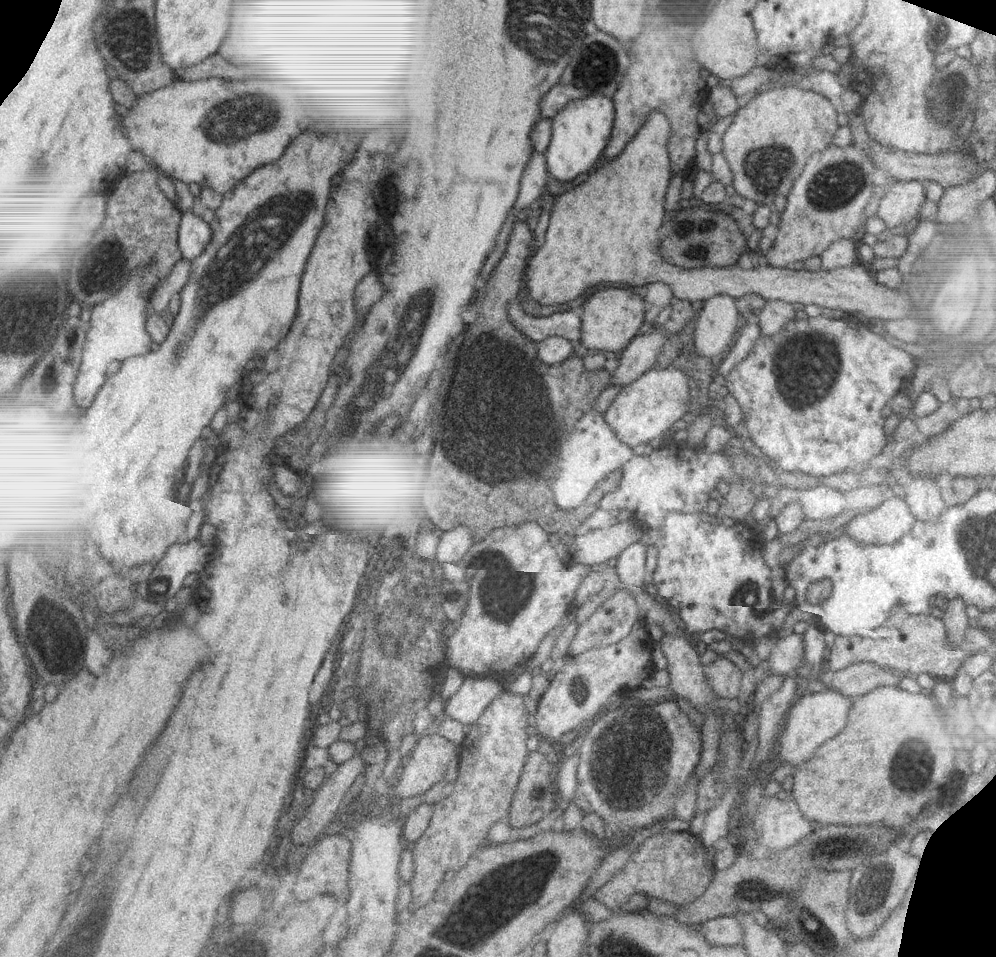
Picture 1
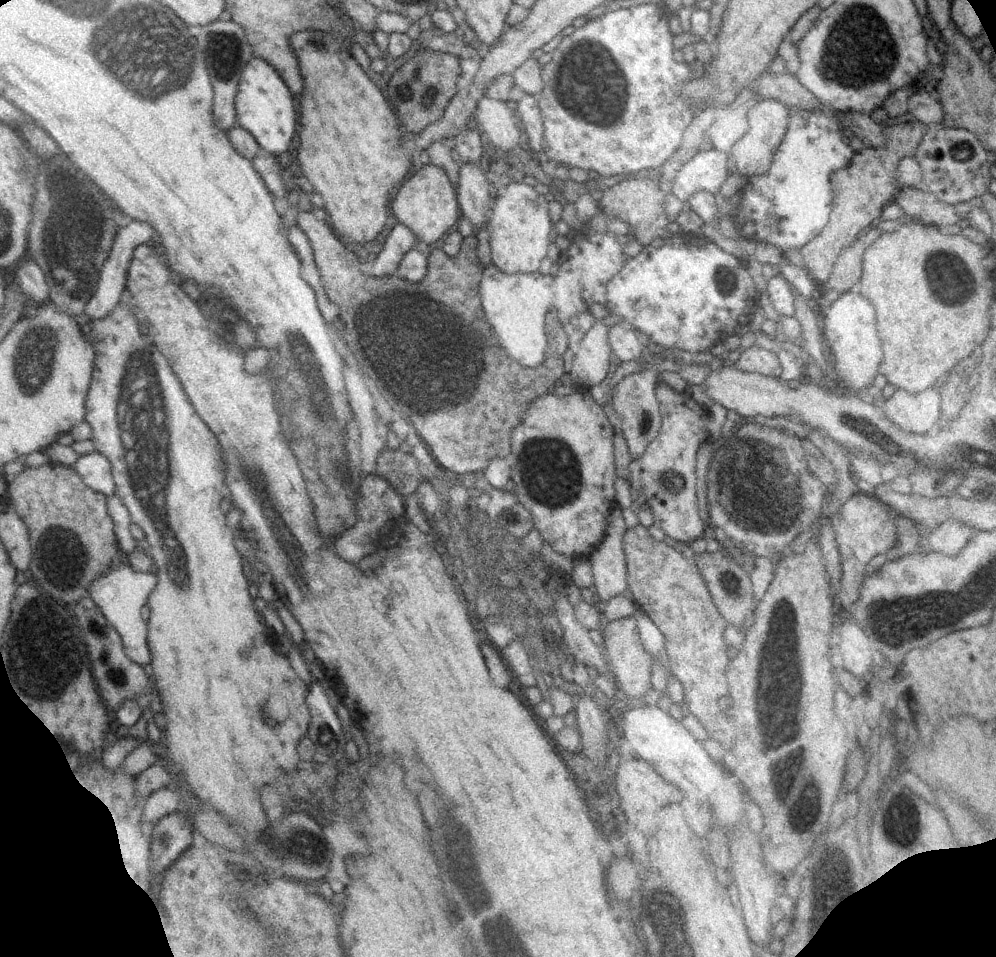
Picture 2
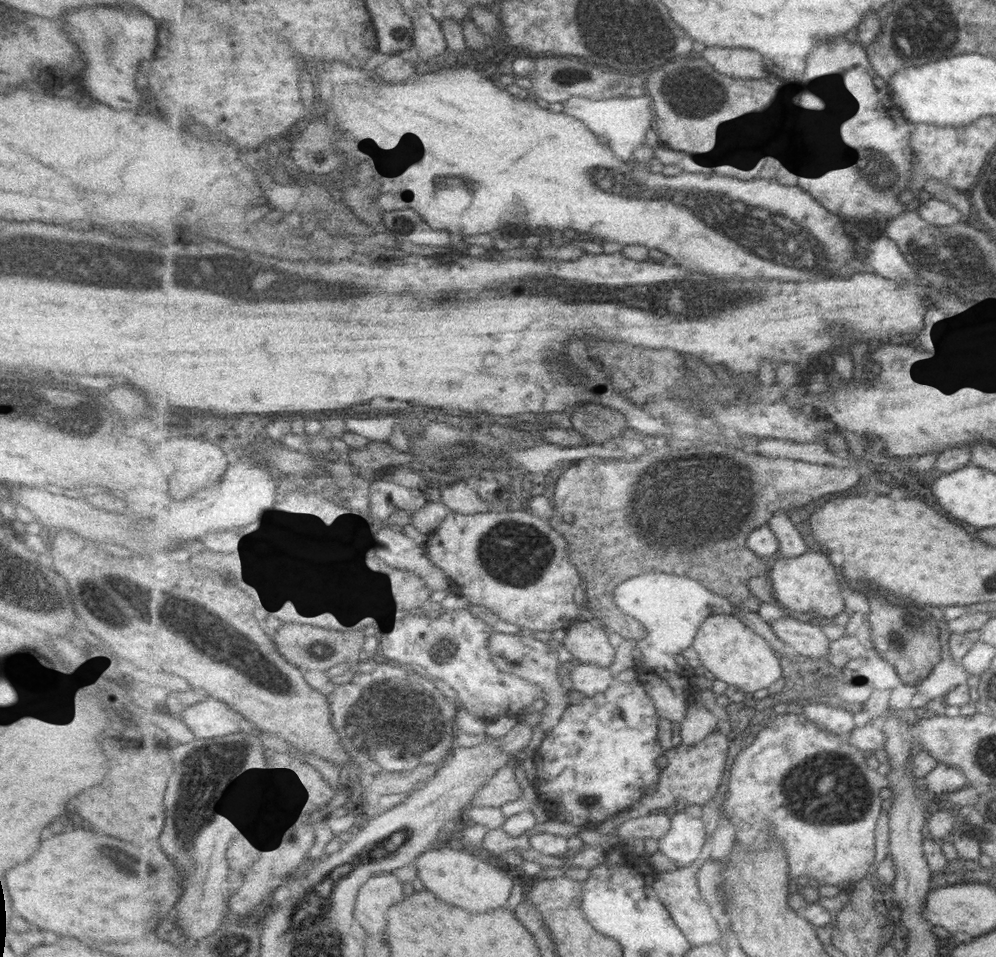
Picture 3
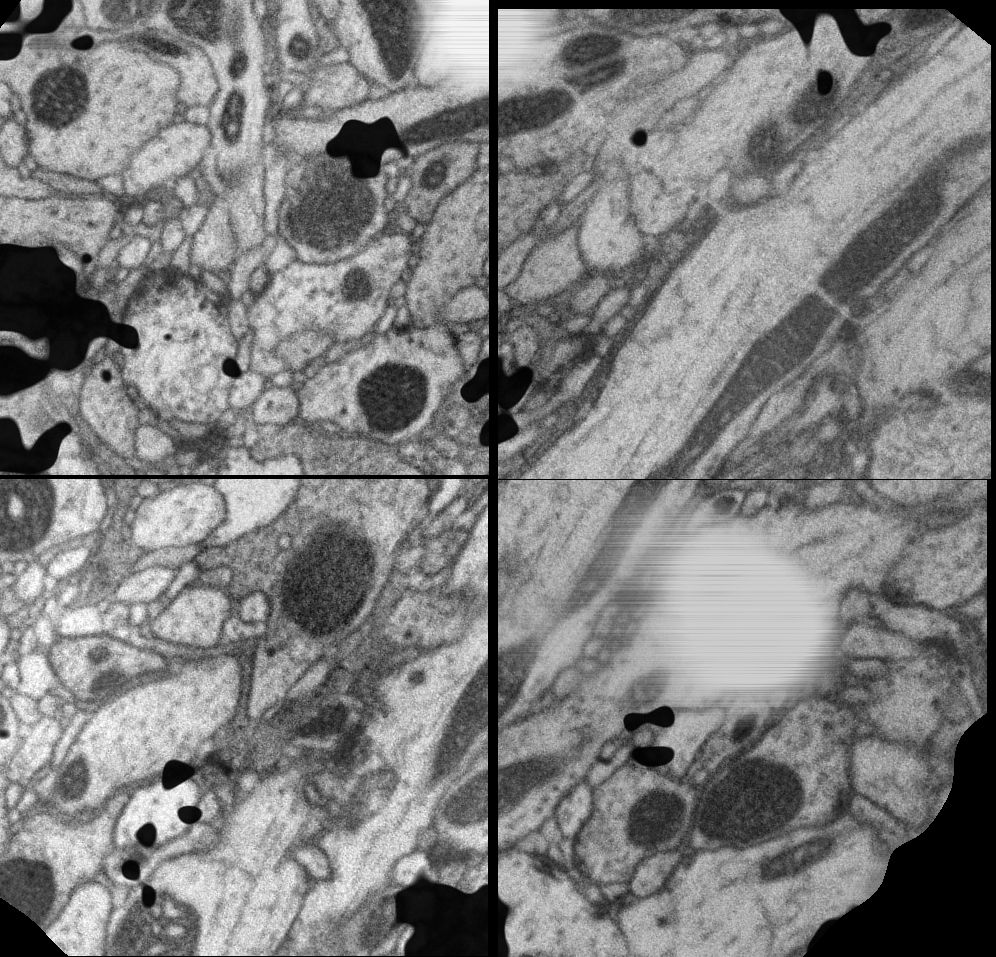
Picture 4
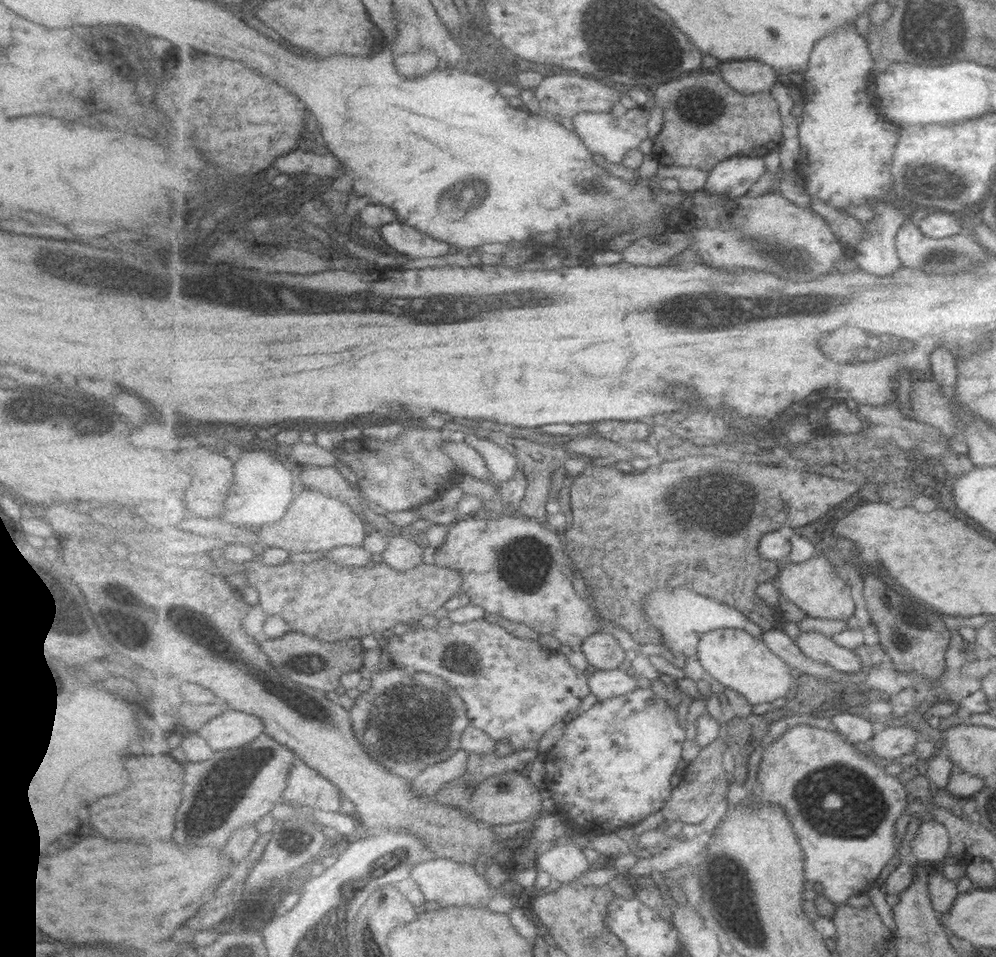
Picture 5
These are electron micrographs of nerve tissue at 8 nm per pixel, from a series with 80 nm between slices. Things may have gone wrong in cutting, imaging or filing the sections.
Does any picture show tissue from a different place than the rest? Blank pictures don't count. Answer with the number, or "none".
none

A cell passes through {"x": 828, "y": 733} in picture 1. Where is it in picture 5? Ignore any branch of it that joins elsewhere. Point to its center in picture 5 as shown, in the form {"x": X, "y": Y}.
{"x": 452, "y": 884}

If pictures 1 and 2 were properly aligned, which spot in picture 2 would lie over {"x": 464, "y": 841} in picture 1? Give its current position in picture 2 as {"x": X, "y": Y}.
{"x": 715, "y": 668}

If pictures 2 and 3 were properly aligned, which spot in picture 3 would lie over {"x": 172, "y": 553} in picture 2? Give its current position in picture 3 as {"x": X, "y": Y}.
{"x": 640, "y": 188}

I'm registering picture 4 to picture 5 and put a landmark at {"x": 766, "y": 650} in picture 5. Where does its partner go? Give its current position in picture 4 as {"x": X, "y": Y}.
{"x": 177, "y": 543}

